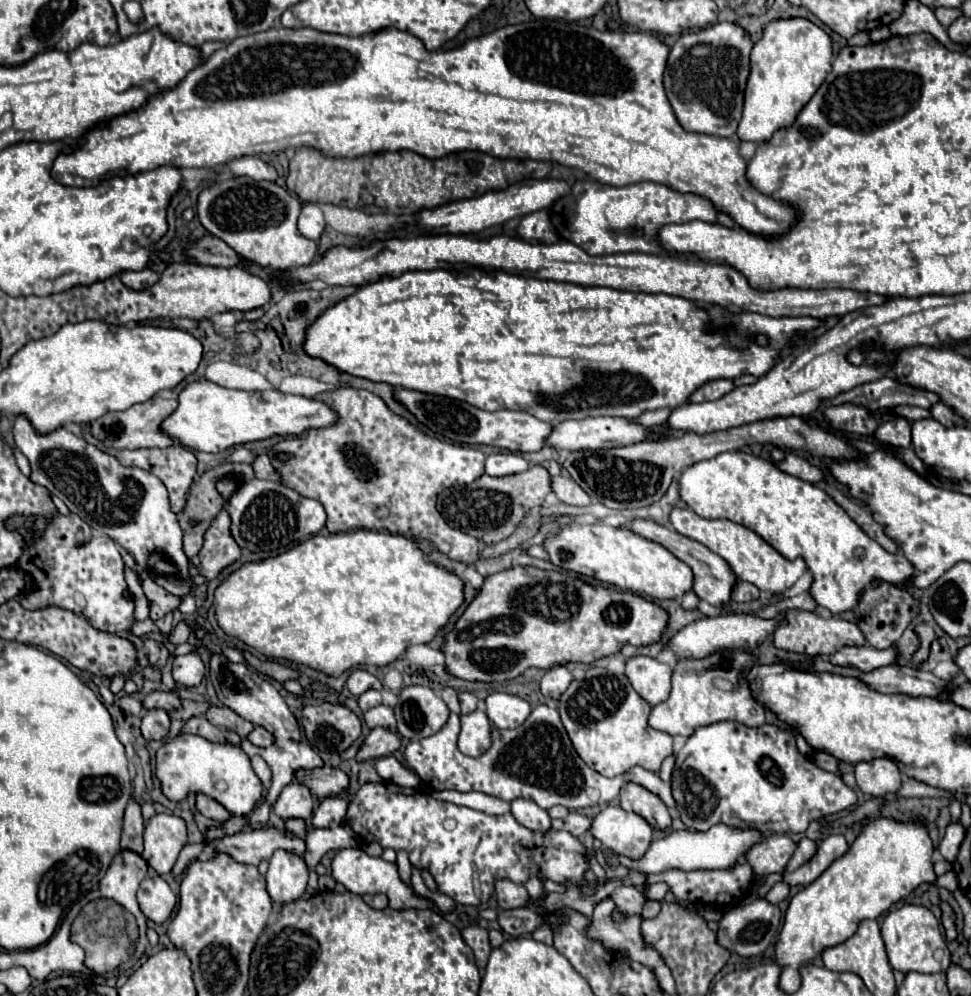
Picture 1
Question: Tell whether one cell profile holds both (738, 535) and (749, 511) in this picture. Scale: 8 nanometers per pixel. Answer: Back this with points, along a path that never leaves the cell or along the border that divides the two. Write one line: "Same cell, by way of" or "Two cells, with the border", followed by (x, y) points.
Two cells, with the border (703, 518), (708, 520), (726, 519), (746, 526), (746, 528), (750, 528), (758, 536), (761, 536), (775, 550)

